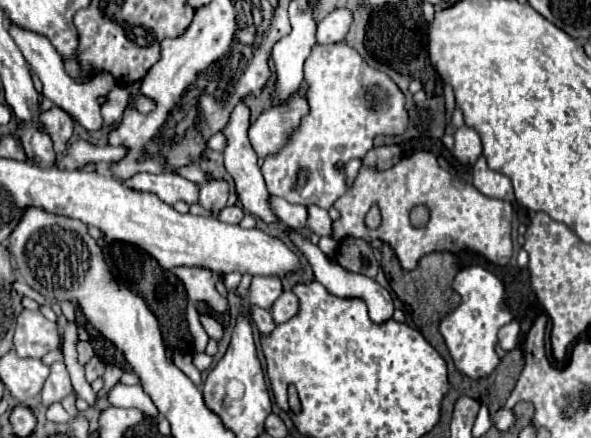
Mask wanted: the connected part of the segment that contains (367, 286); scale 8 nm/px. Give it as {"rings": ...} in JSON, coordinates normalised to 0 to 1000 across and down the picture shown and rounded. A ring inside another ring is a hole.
{"rings":[[[487,523],[484,537],[487,537],[491,550],[504,564],[504,573],[518,587],[518,596],[525,600],[525,610],[528,610],[528,619],[531,619],[531,632],[555,660],[555,669],[562,669],[562,674],[569,674],[569,678],[609,678],[609,683],[623,696],[626,728],[629,728],[633,737],[646,737],[646,733],[653,733],[653,728],[663,724],[663,710],[667,710],[663,678],[660,678],[660,669],[653,664],[643,646],[636,646],[633,637],[626,637],[626,632],[619,632],[619,628],[599,628],[599,619],[585,619],[575,600],[569,600],[565,591],[552,587],[552,582],[541,573],[538,559],[525,555],[525,550],[521,550],[514,537],[508,537],[504,527]]]}

